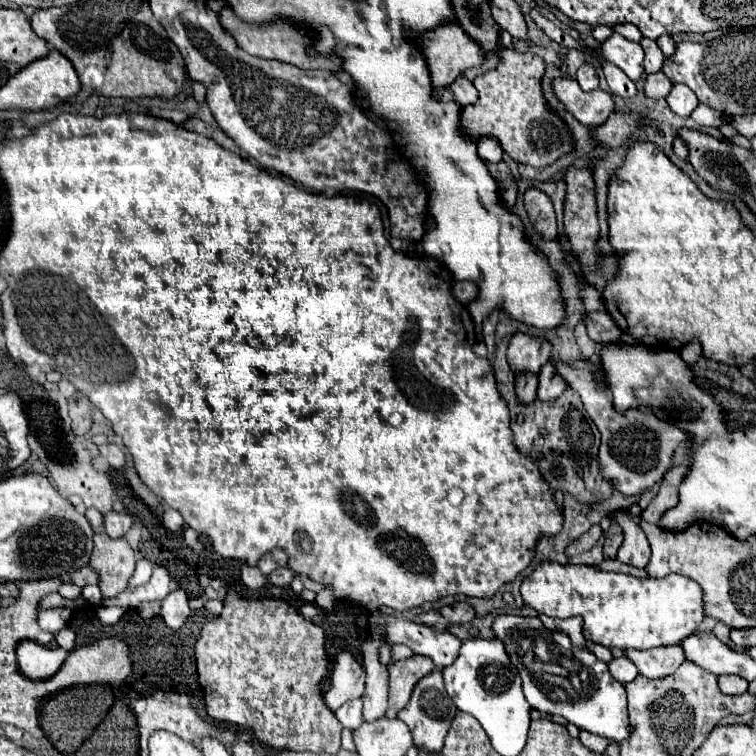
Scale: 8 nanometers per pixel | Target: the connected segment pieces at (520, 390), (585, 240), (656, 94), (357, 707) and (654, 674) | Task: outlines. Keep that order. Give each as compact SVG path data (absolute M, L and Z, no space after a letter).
M520 374L520 378L516 378L516 396L520 402L530 404L536 400L536 388L538 388L538 376L536 374Z
M570 168L566 178L568 194L564 202L564 226L566 234L570 238L570 244L574 248L574 254L584 264L596 264L598 250L596 250L596 238L598 238L598 216L596 216L596 198L594 198L594 182L590 168Z
M662 72L648 74L646 84L644 84L646 96L650 96L650 98L666 98L670 90L672 90L672 82Z
M358 698L358 700L350 700L350 702L342 704L336 710L336 716L338 716L338 720L342 722L344 728L350 728L350 730L358 728L364 722L364 718L362 718L362 700Z
M664 646L664 648L648 648L648 650L628 650L626 654L638 668L642 676L648 678L664 678L676 672L676 668L686 660L682 646Z

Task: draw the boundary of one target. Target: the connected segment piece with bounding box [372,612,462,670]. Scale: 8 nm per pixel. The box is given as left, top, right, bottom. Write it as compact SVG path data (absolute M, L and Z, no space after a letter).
M372 612L372 618L384 618L388 624L388 640L392 644L406 644L414 650L414 654L428 656L436 668L446 668L458 656L460 644L456 636L450 632L438 632L436 628L422 626L404 618L382 616L380 612Z

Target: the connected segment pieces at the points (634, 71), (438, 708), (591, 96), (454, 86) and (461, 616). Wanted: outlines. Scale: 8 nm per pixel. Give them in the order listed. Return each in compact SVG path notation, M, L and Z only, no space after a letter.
M614 32L606 42L600 44L602 56L616 64L630 80L638 82L644 74L644 50L638 42L626 40L622 34Z
M434 670L432 674L424 676L416 684L408 706L398 712L398 718L402 722L406 722L406 726L410 728L416 750L420 750L420 752L440 752L440 748L444 746L444 738L448 734L448 728L452 724L452 718L456 716L456 712L458 712L458 708L452 704L452 700L448 700L448 694L444 692L442 672Z
M558 78L552 82L556 96L566 104L566 108L588 126L600 126L606 122L610 112L614 112L614 100L608 92L596 88L592 92L584 92L576 80Z
M458 76L450 86L442 88L442 90L438 92L438 100L440 100L440 102L452 100L452 102L456 102L456 104L460 104L460 106L468 106L468 104L472 104L476 98L478 98L478 94L476 94L476 90L472 88L472 82L470 82L468 78L464 78L464 76Z
M456 602L452 606L444 606L440 608L440 614L450 622L450 624L466 624L470 620L474 620L476 612L470 604L466 602Z

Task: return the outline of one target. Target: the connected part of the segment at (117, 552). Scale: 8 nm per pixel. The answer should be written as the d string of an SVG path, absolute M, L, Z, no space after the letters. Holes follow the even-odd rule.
M94 534L94 552L90 566L96 574L100 574L100 590L104 596L120 594L128 588L128 580L134 574L136 560L134 550L126 542L126 538L110 538L108 534ZM94 552L106 564L94 564Z

